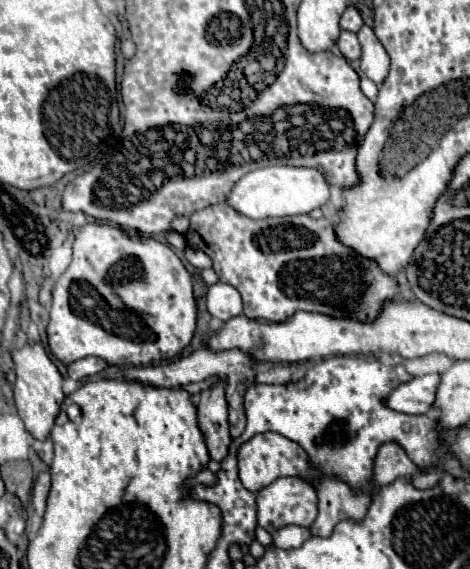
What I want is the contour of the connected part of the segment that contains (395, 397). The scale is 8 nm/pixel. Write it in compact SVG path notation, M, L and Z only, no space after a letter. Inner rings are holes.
M439 374L415 376L409 382L399 384L391 396L387 396L387 406L403 414L427 414L433 408L435 390L439 384Z

